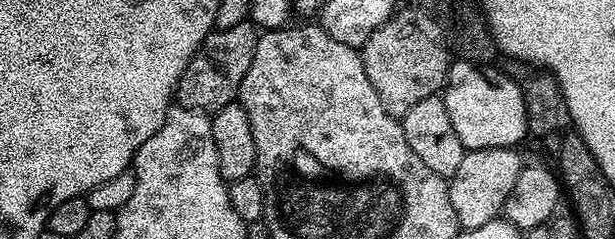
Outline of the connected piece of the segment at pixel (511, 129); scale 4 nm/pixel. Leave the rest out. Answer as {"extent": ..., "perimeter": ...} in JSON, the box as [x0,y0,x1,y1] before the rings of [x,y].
{"extent":[444,61,528,151],"perimeter":[[[454,61],[446,77],[444,98],[448,117],[452,117],[452,129],[456,129],[456,137],[460,137],[467,151],[517,148],[518,142],[528,135],[526,106],[517,82],[511,76],[509,79],[506,75],[493,75],[488,70],[477,63]]]}

